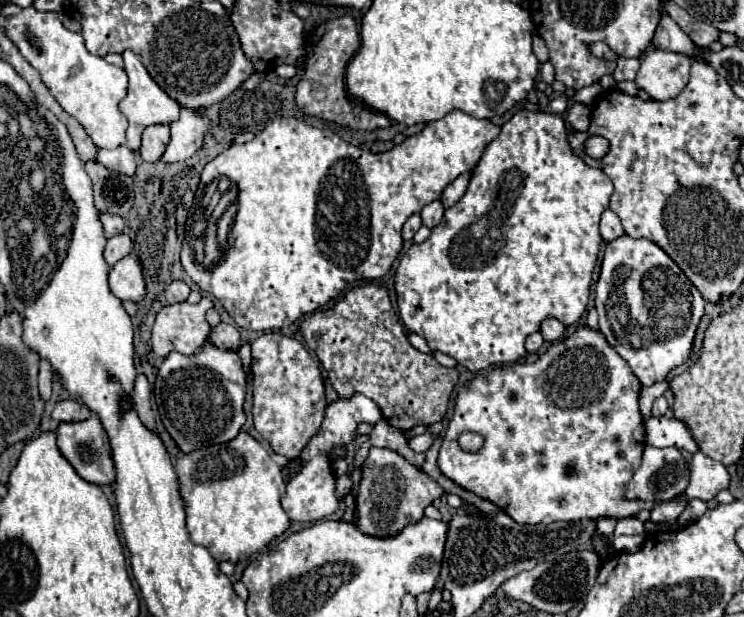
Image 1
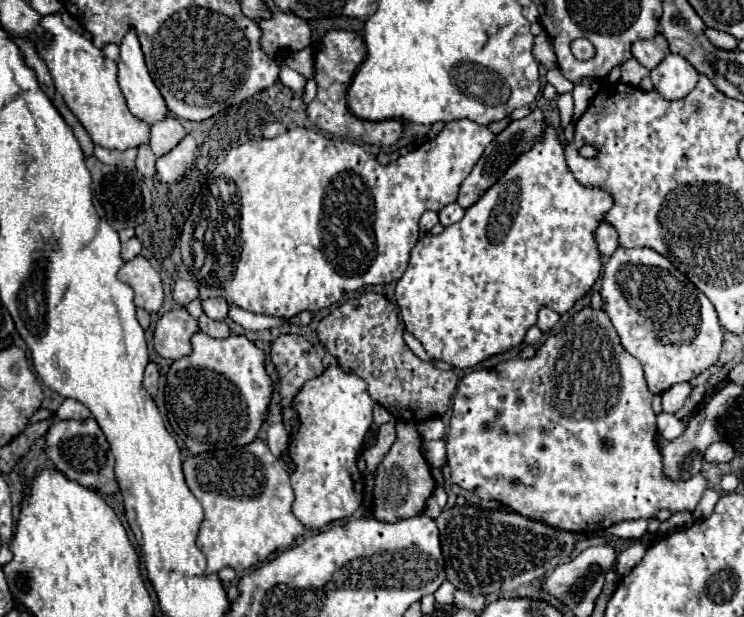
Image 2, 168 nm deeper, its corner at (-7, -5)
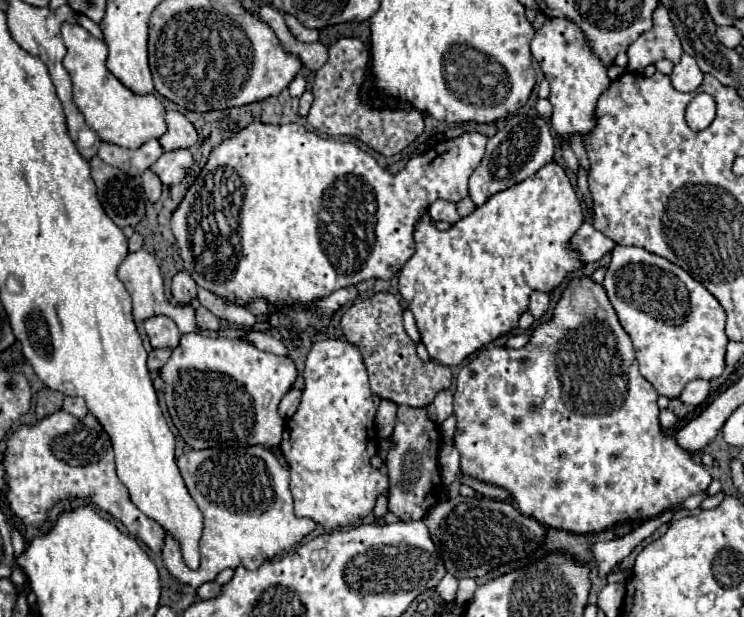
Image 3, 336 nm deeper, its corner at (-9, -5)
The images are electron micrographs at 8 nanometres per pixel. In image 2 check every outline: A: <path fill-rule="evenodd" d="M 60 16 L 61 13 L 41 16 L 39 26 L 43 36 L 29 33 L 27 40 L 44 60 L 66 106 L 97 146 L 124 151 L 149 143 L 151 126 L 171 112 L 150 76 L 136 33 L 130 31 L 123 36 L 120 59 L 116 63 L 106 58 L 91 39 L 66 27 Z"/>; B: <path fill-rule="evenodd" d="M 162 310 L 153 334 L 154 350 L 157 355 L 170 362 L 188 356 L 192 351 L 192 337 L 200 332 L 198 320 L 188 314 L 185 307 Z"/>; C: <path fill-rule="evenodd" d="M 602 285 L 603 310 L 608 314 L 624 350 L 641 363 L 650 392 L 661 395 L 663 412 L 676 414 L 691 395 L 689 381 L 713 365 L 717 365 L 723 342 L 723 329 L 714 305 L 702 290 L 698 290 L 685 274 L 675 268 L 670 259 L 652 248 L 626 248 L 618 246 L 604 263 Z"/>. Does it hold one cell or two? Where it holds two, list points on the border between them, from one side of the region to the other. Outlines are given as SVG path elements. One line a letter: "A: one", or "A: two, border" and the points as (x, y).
A: two, border (117, 63), (116, 80), (126, 102), (127, 109), (150, 126)
B: one
C: two, border (688, 383), (686, 381), (674, 383), (660, 394)

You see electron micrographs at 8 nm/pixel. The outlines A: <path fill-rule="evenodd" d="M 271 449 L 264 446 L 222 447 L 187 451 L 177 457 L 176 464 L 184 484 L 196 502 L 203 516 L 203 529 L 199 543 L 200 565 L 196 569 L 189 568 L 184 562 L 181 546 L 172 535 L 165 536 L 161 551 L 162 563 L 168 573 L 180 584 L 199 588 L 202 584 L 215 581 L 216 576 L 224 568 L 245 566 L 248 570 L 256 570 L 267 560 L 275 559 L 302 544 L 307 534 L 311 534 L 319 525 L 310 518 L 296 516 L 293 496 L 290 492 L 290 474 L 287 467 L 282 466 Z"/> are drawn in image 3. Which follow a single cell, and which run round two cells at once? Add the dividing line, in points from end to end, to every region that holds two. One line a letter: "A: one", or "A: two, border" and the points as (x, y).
A: one

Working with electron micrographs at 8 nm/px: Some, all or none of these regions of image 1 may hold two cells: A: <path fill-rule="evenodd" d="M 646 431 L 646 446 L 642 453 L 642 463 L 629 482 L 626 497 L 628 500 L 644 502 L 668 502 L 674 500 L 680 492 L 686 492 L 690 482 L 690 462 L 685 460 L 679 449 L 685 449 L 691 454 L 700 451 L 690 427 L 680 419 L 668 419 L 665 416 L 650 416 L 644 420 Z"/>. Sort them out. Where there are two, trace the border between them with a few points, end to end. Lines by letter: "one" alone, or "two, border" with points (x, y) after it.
A: two, border (646, 446), (675, 446), (678, 449)

